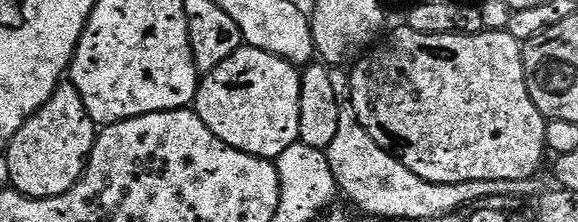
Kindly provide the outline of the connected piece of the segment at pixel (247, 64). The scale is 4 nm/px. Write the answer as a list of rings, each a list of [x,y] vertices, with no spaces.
[[[241,47],[234,51],[234,55],[227,57],[218,67],[207,70],[203,74],[196,90],[194,111],[230,147],[250,154],[251,157],[267,157],[275,159],[286,151],[286,147],[297,144],[301,140],[299,135],[299,105],[301,70],[291,61],[275,57],[261,49]]]

